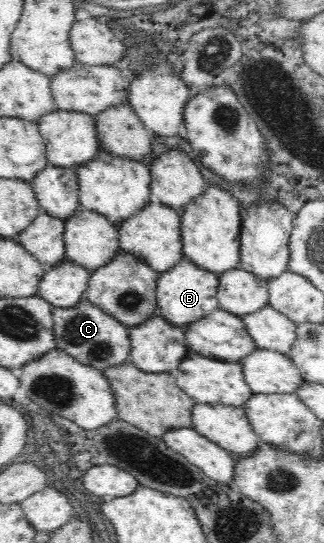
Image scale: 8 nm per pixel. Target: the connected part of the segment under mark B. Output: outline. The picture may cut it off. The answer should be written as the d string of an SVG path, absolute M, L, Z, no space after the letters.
M185 256L167 272L159 273L156 286L158 313L175 326L186 330L189 324L205 318L220 308L217 298L219 277L214 272L195 266Z

